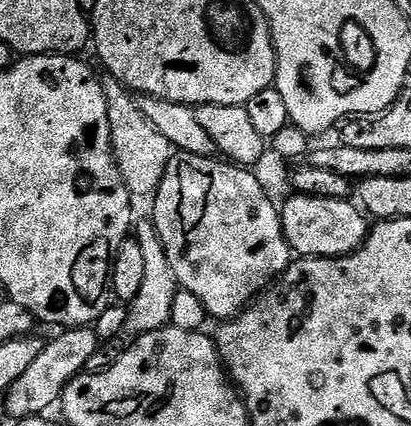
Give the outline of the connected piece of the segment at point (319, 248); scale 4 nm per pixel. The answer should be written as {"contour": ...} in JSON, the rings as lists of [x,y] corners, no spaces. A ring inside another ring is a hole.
{"contour":[[[296,193],[290,196],[279,207],[281,228],[289,243],[290,252],[301,257],[337,259],[341,255],[352,255],[363,246],[365,237],[371,230],[371,223],[366,212],[356,202],[349,199],[307,197]]]}

